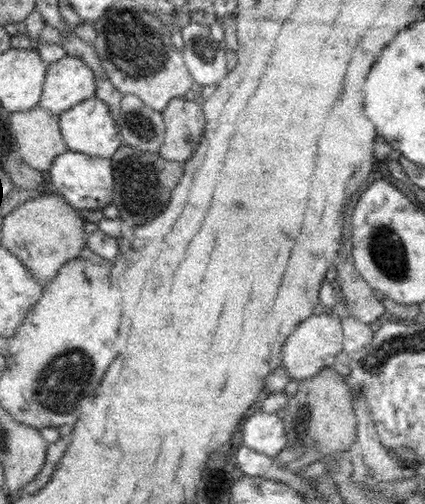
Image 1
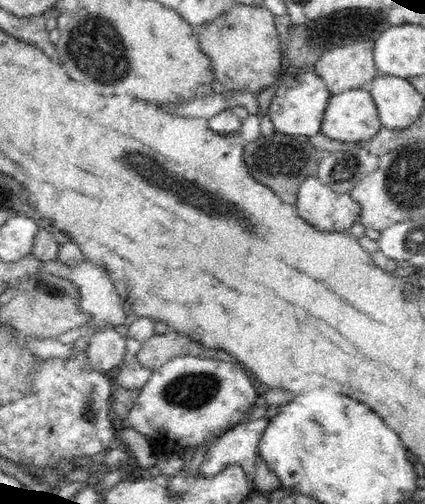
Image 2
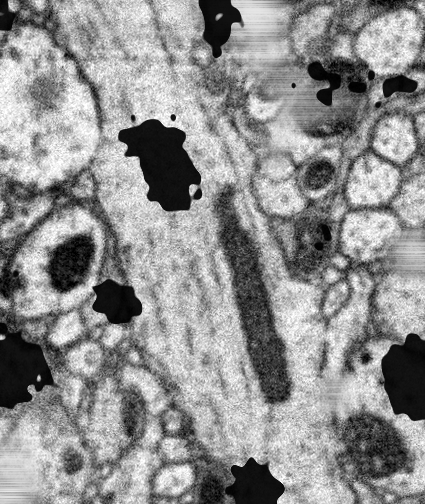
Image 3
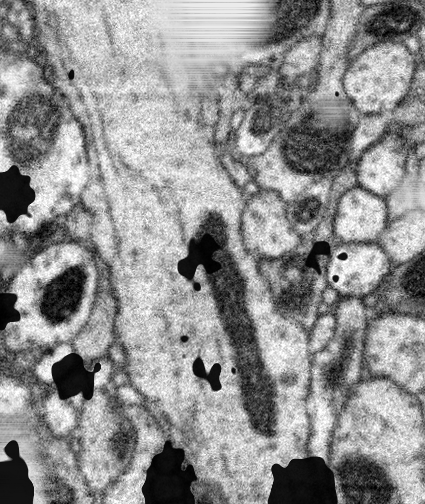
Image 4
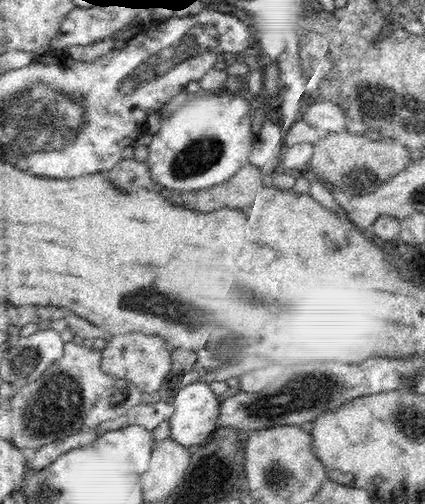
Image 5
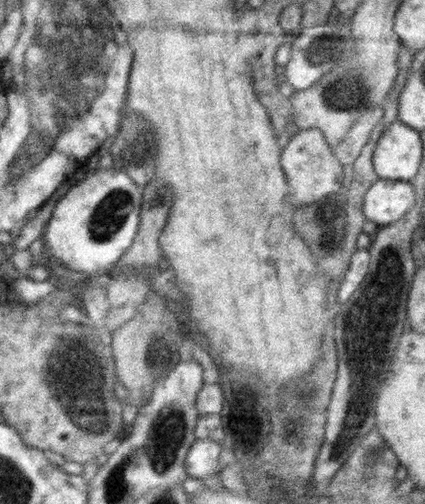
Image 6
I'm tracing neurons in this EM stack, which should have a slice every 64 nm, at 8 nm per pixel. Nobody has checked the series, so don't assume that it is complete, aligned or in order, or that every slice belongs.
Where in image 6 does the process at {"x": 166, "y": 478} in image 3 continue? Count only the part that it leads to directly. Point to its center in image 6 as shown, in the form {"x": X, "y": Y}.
{"x": 202, "y": 463}

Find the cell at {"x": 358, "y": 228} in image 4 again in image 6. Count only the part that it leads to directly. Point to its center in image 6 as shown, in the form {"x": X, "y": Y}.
{"x": 397, "y": 150}

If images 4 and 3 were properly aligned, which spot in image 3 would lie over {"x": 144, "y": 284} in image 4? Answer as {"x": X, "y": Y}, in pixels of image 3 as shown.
{"x": 155, "y": 248}

